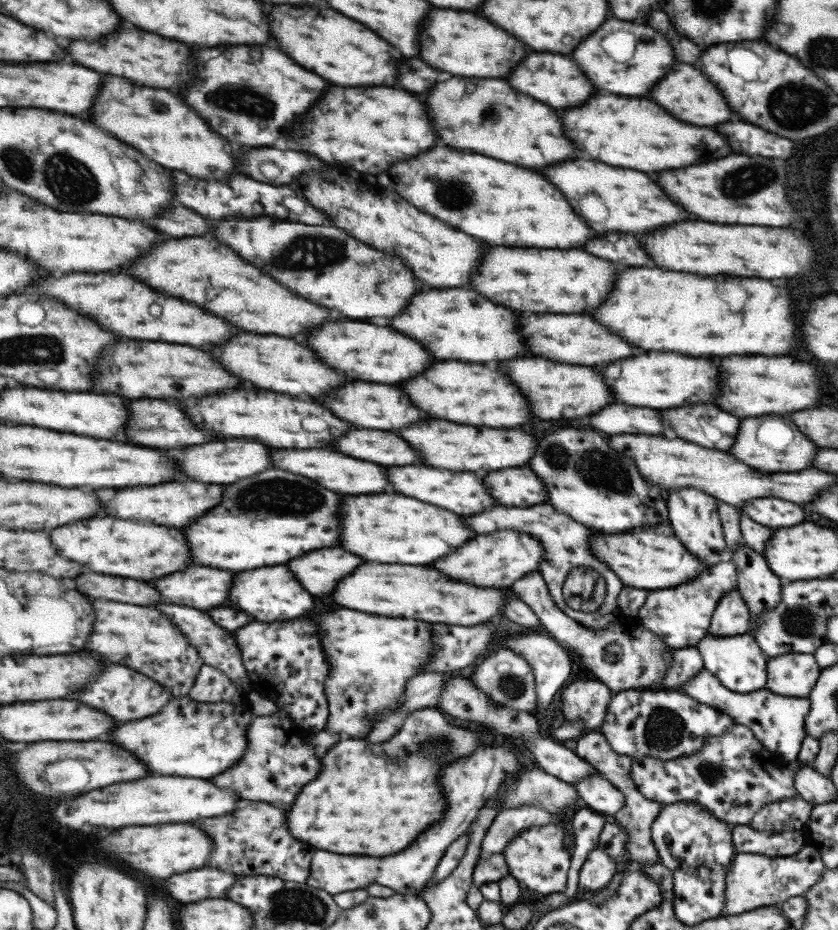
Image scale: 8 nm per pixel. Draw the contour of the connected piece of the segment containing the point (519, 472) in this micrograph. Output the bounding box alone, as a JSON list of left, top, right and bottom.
[483,468,547,506]

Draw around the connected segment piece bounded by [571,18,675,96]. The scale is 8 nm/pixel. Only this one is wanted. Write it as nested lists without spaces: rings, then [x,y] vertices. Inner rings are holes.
[[[609,18],[607,22],[603,22],[603,26],[599,26],[599,30],[595,30],[587,38],[583,38],[583,42],[579,42],[579,46],[571,52],[571,58],[575,60],[575,64],[583,70],[583,74],[595,88],[607,90],[611,94],[623,94],[623,96],[635,96],[635,94],[643,96],[645,90],[655,86],[657,80],[665,72],[669,72],[669,66],[675,62],[673,50],[662,32],[657,32],[654,28],[651,30],[651,27],[646,24],[631,24],[631,22],[621,22],[621,20],[613,20],[613,18]],[[617,30],[625,30],[625,32],[633,34],[637,40],[635,52],[625,64],[613,62],[601,48],[601,38],[607,34],[613,34]]]

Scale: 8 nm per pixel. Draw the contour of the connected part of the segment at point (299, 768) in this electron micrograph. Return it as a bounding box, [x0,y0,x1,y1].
[215,709,322,804]

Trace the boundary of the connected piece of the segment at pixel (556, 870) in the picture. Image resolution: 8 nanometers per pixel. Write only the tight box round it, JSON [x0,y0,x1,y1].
[501,823,570,896]

